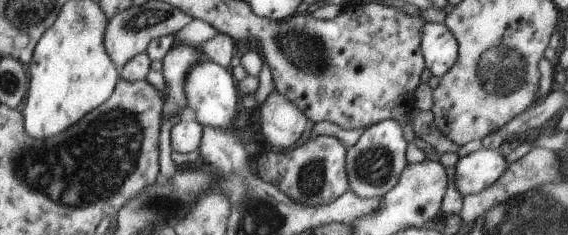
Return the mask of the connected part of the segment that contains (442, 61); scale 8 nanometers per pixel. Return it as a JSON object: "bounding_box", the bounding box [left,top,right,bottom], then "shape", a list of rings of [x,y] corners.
{"bounding_box":[421,22,458,78],"shape":[[[427,22],[421,32],[421,50],[426,67],[441,78],[455,64],[458,42],[445,24]]]}

